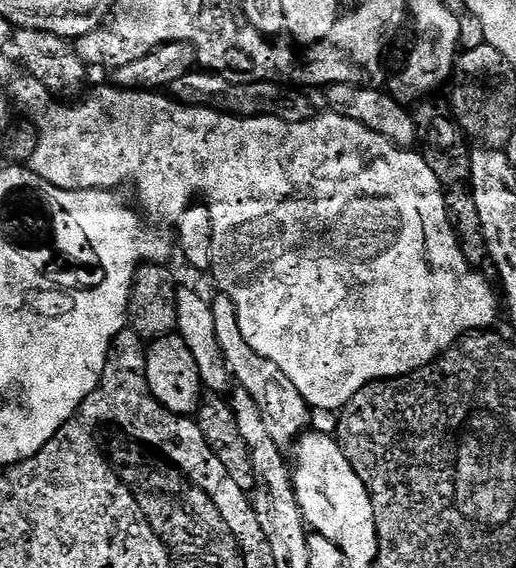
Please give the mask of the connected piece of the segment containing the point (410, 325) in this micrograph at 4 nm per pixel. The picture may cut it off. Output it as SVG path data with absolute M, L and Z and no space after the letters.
M30 84L27 88L26 102L30 106L34 106L28 114L29 121L34 123L34 127L38 130L38 147L32 156L29 165L36 168L44 180L48 180L48 184L55 185L60 189L88 189L88 190L113 190L117 191L118 186L122 186L125 182L131 182L134 190L138 193L140 201L146 205L146 210L150 214L154 214L158 210L158 206L162 206L162 210L166 214L177 216L188 209L195 201L197 194L203 194L205 205L210 208L212 216L212 264L209 273L214 274L214 282L219 286L221 293L225 297L231 298L236 304L236 316L240 320L240 336L244 336L244 340L248 340L248 348L252 348L252 352L260 352L260 356L264 356L264 360L272 360L272 364L276 364L276 368L280 368L280 372L284 372L284 376L288 376L288 380L292 380L292 384L296 384L296 392L300 392L300 396L304 396L306 405L318 410L334 410L341 411L343 406L348 404L348 400L352 400L352 396L356 396L356 392L360 392L360 388L364 388L370 382L380 382L392 378L399 378L405 374L411 374L413 370L418 370L421 366L427 366L432 360L436 360L444 351L454 342L459 342L465 334L473 334L475 332L486 332L491 329L490 326L498 318L498 310L500 314L500 298L492 287L486 283L484 275L480 274L475 267L470 266L465 258L465 253L458 246L457 237L453 232L452 225L449 223L449 209L446 203L447 191L444 189L442 182L436 176L436 172L432 172L432 168L428 168L428 164L422 159L421 153L415 152L410 148L397 146L395 142L390 142L384 136L380 136L376 132L372 132L362 122L348 120L339 114L331 114L323 112L322 115L312 116L307 122L285 122L279 118L238 118L234 114L221 114L219 110L209 110L206 106L184 106L181 102L174 101L173 98L162 92L147 92L145 90L124 90L113 84L102 86L99 90L91 89L81 100L75 101L73 104L63 104L61 101L55 100L50 96L41 96L39 87Z

